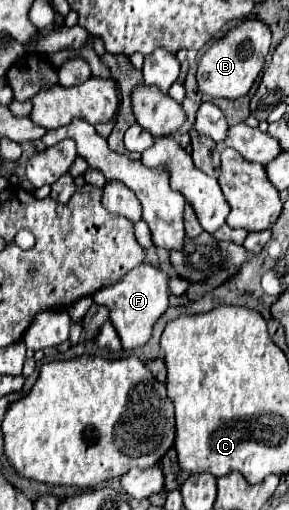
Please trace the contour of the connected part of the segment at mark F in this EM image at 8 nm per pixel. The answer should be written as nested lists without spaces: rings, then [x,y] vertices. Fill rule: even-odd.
[[[139,264],[131,272],[127,272],[117,284],[103,288],[93,296],[93,302],[97,306],[109,308],[109,320],[113,328],[117,328],[117,334],[121,338],[121,344],[125,350],[137,350],[141,348],[149,336],[153,324],[159,320],[159,316],[169,306],[169,288],[167,288],[167,274],[163,274],[159,268],[151,264]]]

